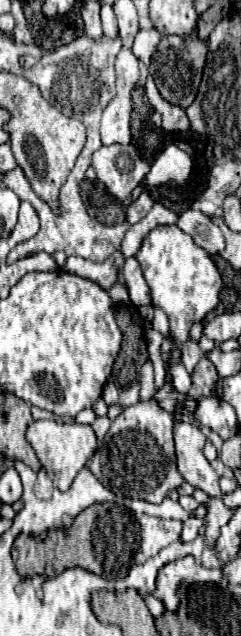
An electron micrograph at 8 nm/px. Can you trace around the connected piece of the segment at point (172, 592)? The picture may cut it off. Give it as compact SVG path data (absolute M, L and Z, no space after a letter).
M186 555L182 559L170 561L166 563L156 577L156 589L154 589L154 597L158 597L168 611L176 611L180 597L178 597L178 589L182 583L220 583L224 579L222 569L206 569L206 567L198 567L194 563L192 555Z

